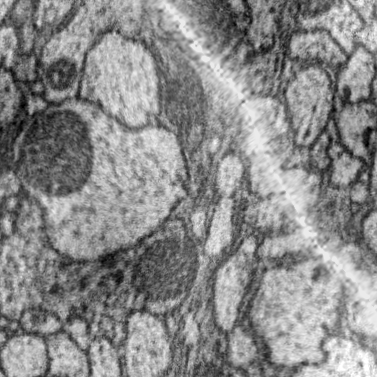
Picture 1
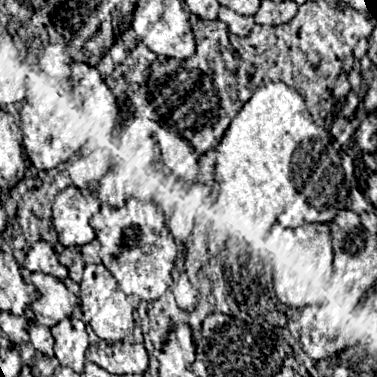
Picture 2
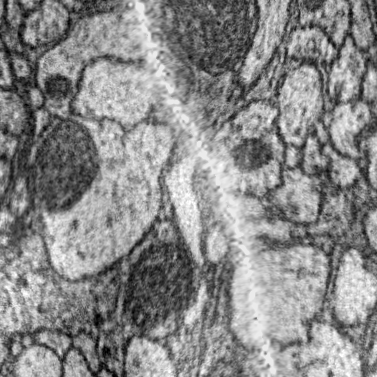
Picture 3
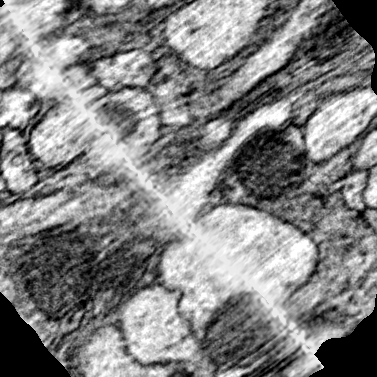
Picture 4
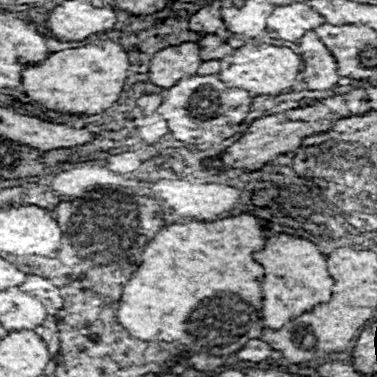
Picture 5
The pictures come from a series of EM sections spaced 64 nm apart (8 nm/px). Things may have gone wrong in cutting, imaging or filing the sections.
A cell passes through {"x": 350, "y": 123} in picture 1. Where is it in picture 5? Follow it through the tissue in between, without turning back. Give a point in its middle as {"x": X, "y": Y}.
{"x": 249, "y": 20}

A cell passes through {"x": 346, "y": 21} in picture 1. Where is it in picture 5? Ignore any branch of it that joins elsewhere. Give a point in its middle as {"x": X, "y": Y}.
{"x": 360, "y": 52}

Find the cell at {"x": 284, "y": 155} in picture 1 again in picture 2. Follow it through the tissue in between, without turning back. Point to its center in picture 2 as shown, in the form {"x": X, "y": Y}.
{"x": 137, "y": 248}

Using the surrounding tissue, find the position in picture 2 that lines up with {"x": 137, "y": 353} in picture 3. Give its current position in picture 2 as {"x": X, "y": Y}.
{"x": 182, "y": 42}

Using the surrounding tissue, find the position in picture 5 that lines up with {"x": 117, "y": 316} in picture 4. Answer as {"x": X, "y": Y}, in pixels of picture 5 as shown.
{"x": 323, "y": 244}

